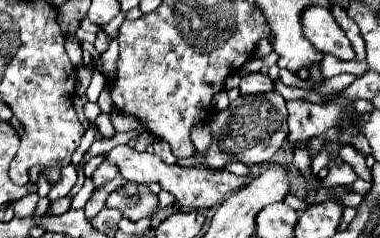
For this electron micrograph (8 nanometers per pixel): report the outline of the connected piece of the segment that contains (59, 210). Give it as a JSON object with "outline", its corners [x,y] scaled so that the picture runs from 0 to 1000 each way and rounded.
{"outline":[[[174,819],[174,828],[158,828],[137,853],[132,870],[132,903],[163,903],[184,878],[184,853],[189,853],[189,819]]]}

